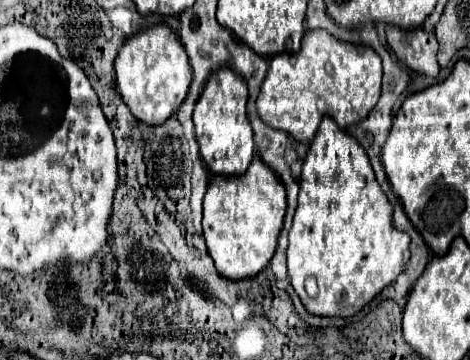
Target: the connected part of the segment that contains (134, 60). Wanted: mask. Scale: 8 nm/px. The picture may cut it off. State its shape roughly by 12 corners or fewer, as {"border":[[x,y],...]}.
{"border":[[167,25],[131,35],[115,59],[135,119],[165,123],[191,85]]}

